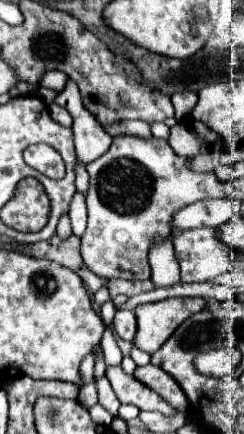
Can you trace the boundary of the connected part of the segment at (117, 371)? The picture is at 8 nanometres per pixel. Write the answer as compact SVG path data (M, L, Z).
M121 366L107 368L107 378L109 378L113 392L115 392L115 396L119 398L121 404L135 404L141 410L157 410L157 412L167 414L167 416L175 414L175 410L169 408L169 404L159 394L155 394L153 390L143 386L133 376L125 374L121 370Z

